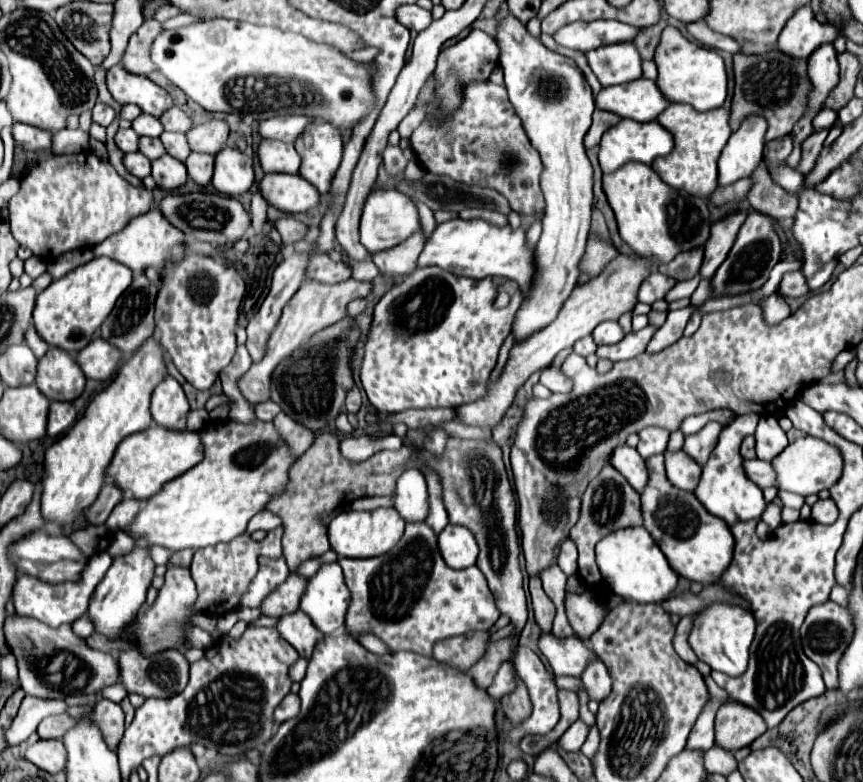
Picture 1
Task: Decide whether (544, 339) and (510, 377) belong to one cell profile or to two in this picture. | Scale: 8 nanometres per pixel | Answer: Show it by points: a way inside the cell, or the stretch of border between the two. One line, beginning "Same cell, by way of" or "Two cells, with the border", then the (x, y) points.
Same cell, by way of (540, 353)

